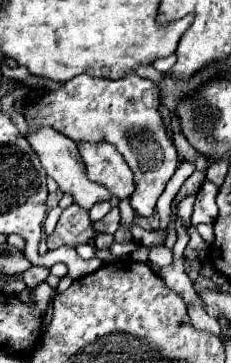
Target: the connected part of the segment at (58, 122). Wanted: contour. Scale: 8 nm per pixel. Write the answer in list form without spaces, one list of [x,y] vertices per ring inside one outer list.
[[[129,73],[123,79],[79,75],[55,91],[29,95],[25,119],[31,129],[51,127],[75,143],[111,143],[135,173],[135,193],[129,197],[137,215],[149,217],[167,181],[177,169],[177,149],[167,135],[159,111],[159,89],[153,81]]]

